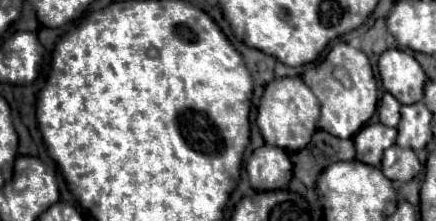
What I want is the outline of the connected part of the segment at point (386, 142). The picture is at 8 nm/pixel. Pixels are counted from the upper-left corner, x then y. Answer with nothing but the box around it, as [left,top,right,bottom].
[354,123,396,167]

